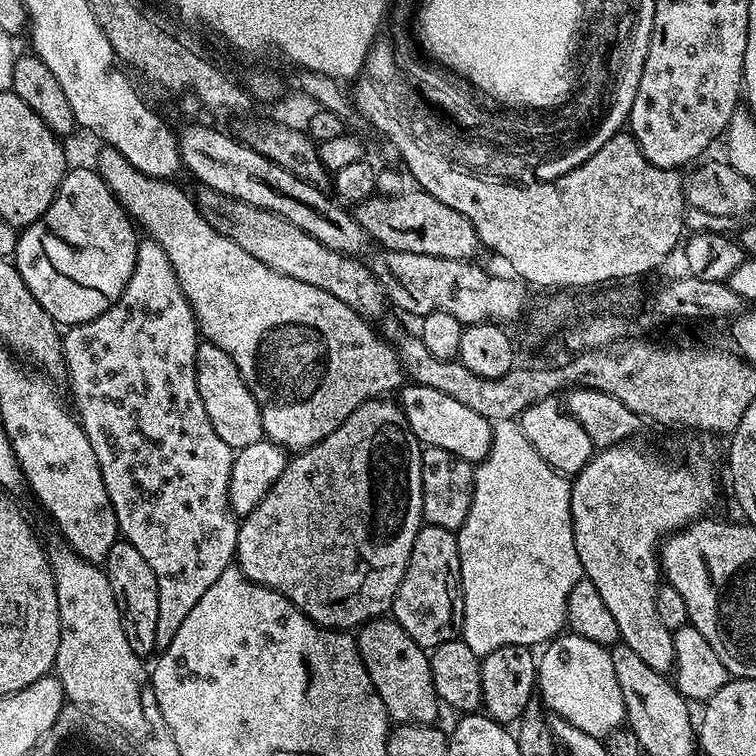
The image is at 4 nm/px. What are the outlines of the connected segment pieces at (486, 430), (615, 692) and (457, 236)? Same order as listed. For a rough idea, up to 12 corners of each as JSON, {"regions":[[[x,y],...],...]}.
{"regions":[[[418,383],[398,403],[421,445],[487,458],[492,424]],[[560,634],[538,656],[555,715],[601,738],[625,723],[607,647]],[[423,190],[354,215],[389,252],[472,260],[472,223]]]}

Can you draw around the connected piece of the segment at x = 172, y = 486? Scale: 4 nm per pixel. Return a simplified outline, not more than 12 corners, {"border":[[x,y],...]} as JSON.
{"border":[[162,246],[63,333],[156,647],[236,555],[234,449]]}

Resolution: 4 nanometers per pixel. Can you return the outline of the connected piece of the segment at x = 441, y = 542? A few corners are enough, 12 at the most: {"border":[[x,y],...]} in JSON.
{"border":[[423,525],[392,618],[425,650],[463,626],[455,533]]}

